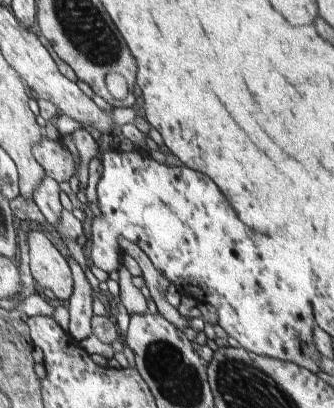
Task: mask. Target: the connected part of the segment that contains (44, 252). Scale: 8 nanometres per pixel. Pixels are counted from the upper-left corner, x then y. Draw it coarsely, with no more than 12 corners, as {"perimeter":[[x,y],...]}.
{"perimeter":[[41,230],[28,231],[38,288],[70,300],[67,260]]}

